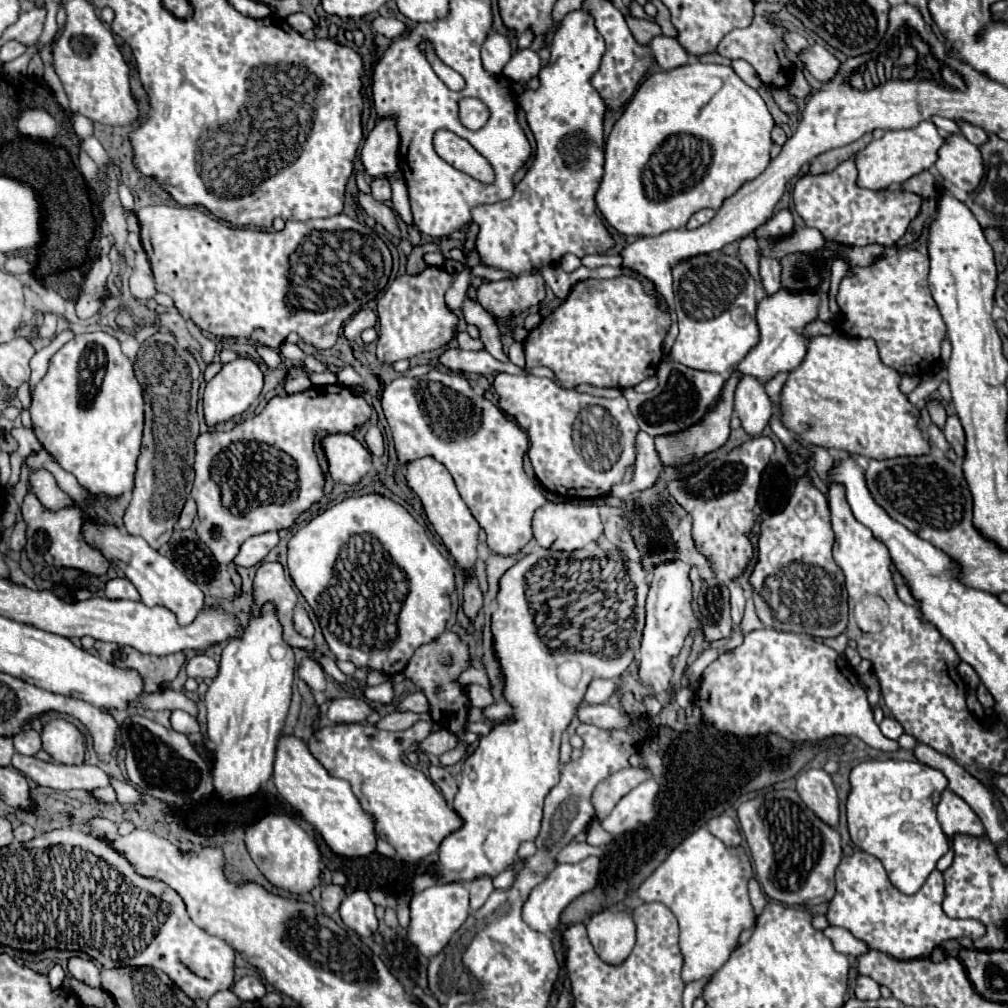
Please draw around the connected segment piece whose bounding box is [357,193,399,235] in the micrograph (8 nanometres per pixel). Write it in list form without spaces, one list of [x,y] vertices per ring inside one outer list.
[[[359,193],[357,203],[359,203],[359,207],[361,207],[369,217],[373,217],[377,223],[381,223],[389,233],[399,235],[399,229],[397,229],[397,217],[395,217],[393,209],[389,209],[385,203],[375,201],[375,199],[373,199],[371,195],[367,195],[367,193]]]

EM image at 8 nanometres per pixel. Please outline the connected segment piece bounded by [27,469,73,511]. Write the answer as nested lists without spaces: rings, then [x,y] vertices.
[[[33,469],[27,479],[29,491],[43,503],[49,511],[59,511],[63,507],[71,507],[73,499],[59,489],[55,477],[47,469]]]

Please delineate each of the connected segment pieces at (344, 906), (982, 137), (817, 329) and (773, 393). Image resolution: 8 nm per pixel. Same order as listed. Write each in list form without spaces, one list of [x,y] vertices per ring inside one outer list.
[[[353,891],[347,895],[339,907],[339,913],[343,923],[361,937],[371,937],[377,931],[375,905],[365,891]]]
[[[957,121],[957,127],[959,131],[973,143],[973,145],[983,145],[987,141],[987,133],[981,129],[981,127],[975,127],[971,123],[965,123],[965,121]]]
[[[819,319],[811,321],[811,323],[805,327],[805,333],[807,333],[807,335],[831,335],[831,331],[833,331],[833,327],[827,327],[827,325],[821,323]]]
[[[777,373],[769,381],[765,381],[765,391],[767,391],[767,395],[771,397],[773,403],[779,403],[779,395],[781,395],[785,379],[787,379],[787,373]]]

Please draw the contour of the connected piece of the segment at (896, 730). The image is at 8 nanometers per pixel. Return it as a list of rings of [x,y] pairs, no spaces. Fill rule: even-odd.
[[[885,717],[881,723],[879,723],[879,729],[883,731],[883,735],[887,739],[893,739],[897,741],[901,735],[903,735],[903,727],[899,725],[899,721],[895,721],[893,717]]]

